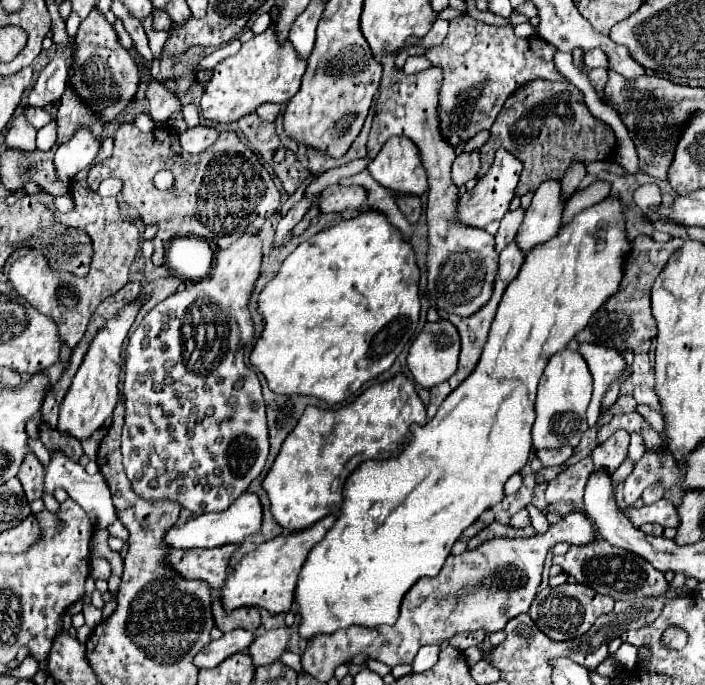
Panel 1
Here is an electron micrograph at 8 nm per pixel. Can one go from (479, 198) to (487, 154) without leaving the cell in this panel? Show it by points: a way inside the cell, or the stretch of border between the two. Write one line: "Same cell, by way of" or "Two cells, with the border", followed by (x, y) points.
Two cells, with the border (475, 181), (485, 178), (490, 167), (493, 167), (495, 156), (500, 149), (509, 151), (523, 165), (515, 195)

